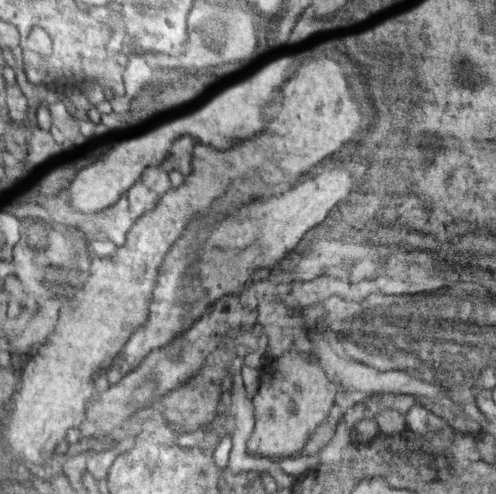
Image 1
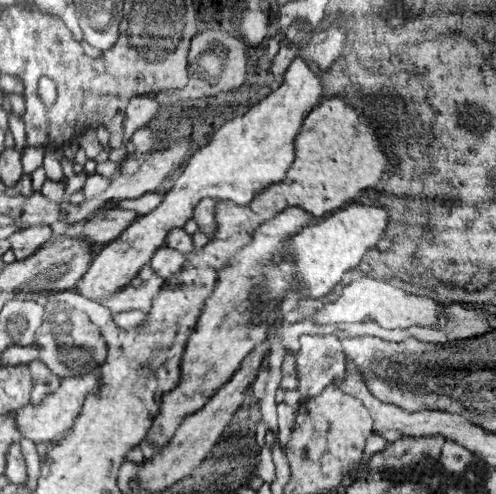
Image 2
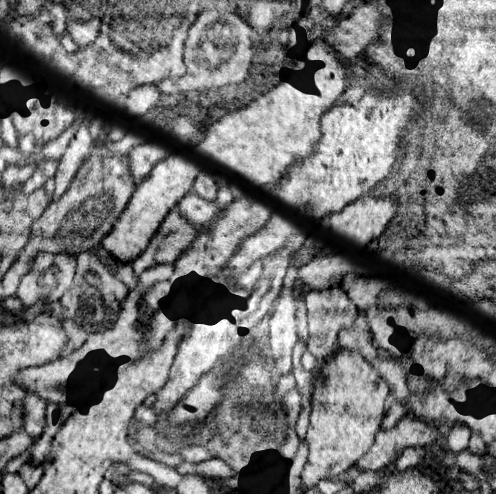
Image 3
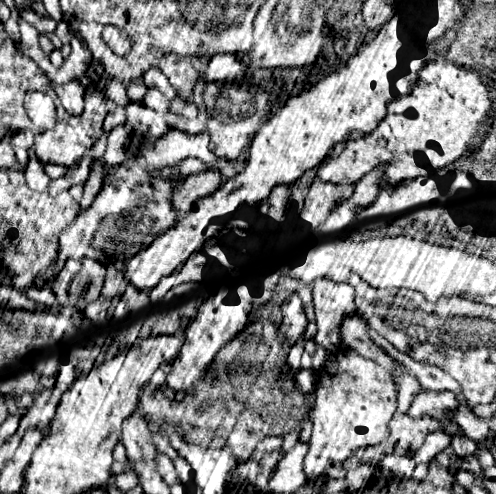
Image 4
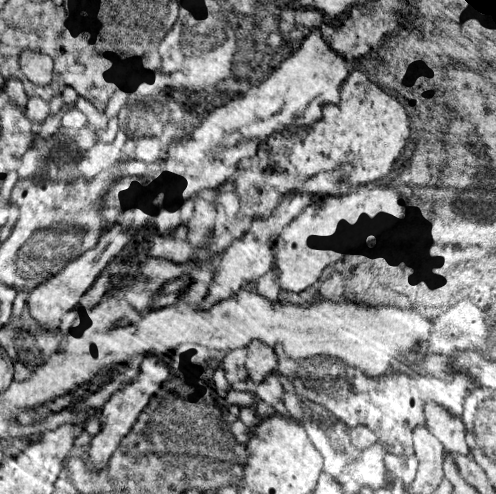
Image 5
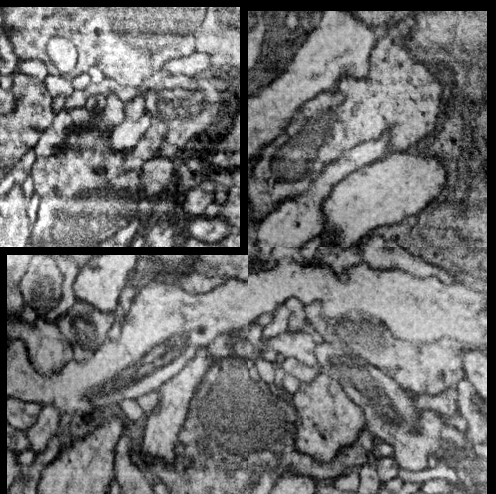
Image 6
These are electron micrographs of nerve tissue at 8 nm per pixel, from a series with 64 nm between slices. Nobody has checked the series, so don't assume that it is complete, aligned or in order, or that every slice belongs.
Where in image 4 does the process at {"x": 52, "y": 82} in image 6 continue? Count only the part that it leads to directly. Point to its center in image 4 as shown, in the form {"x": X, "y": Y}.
{"x": 115, "y": 90}

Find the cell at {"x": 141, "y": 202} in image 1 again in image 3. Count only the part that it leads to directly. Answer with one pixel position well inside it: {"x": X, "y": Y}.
{"x": 198, "y": 211}

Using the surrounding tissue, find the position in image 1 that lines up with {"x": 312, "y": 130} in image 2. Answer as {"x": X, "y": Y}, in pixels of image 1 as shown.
{"x": 303, "y": 79}

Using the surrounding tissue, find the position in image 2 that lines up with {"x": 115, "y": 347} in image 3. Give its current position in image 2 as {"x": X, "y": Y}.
{"x": 90, "y": 389}

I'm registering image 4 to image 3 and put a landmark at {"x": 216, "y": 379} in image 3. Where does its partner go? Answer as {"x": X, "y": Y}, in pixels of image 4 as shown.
{"x": 228, "y": 360}

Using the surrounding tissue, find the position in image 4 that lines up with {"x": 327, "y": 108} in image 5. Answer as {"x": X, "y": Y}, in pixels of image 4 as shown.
{"x": 411, "y": 85}

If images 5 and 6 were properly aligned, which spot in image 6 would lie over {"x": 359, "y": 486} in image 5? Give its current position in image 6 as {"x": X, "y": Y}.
{"x": 403, "y": 443}

